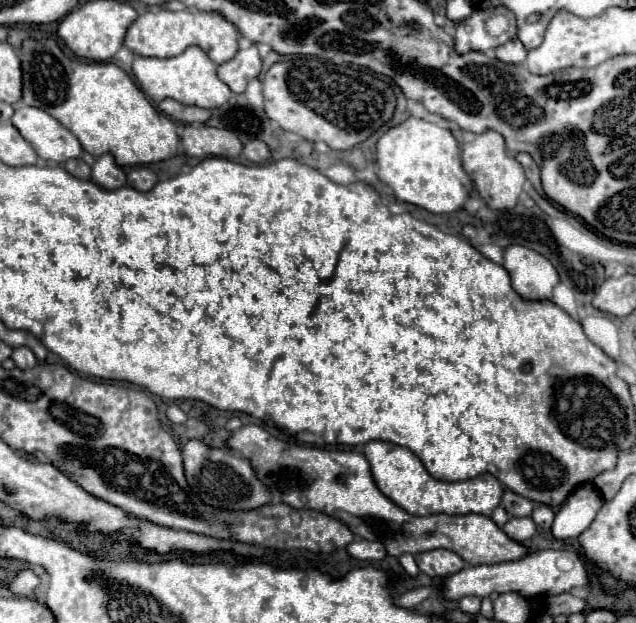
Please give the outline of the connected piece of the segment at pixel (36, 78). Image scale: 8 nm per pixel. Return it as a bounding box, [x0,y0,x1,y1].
[19,40,179,166]

